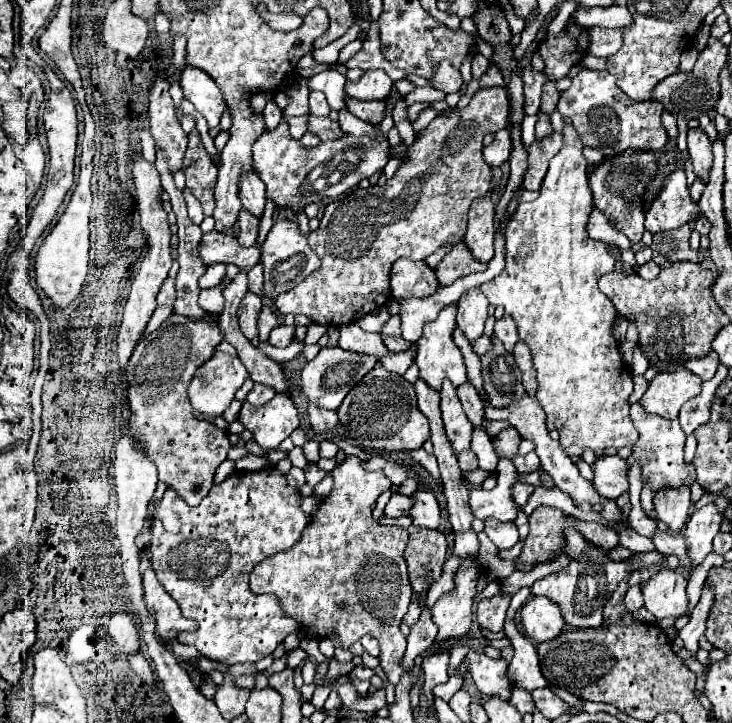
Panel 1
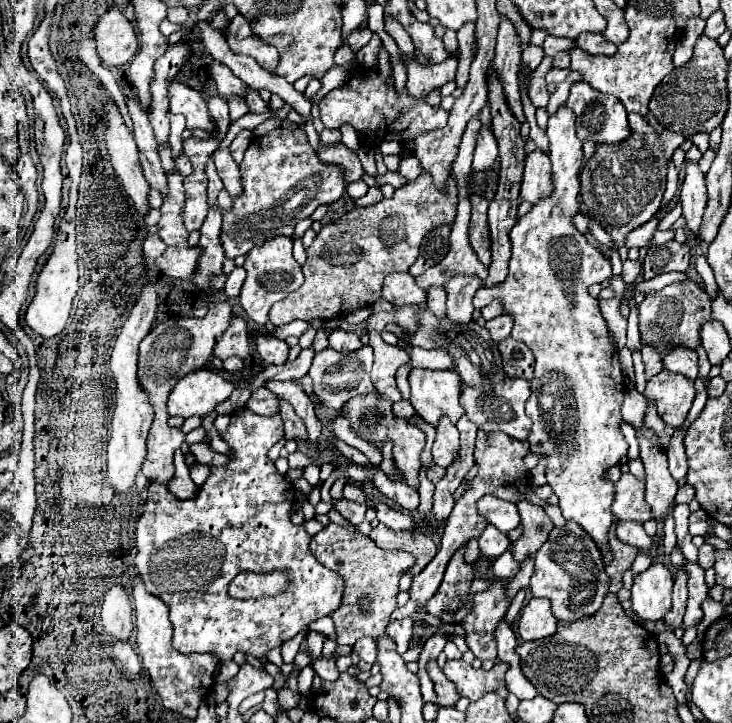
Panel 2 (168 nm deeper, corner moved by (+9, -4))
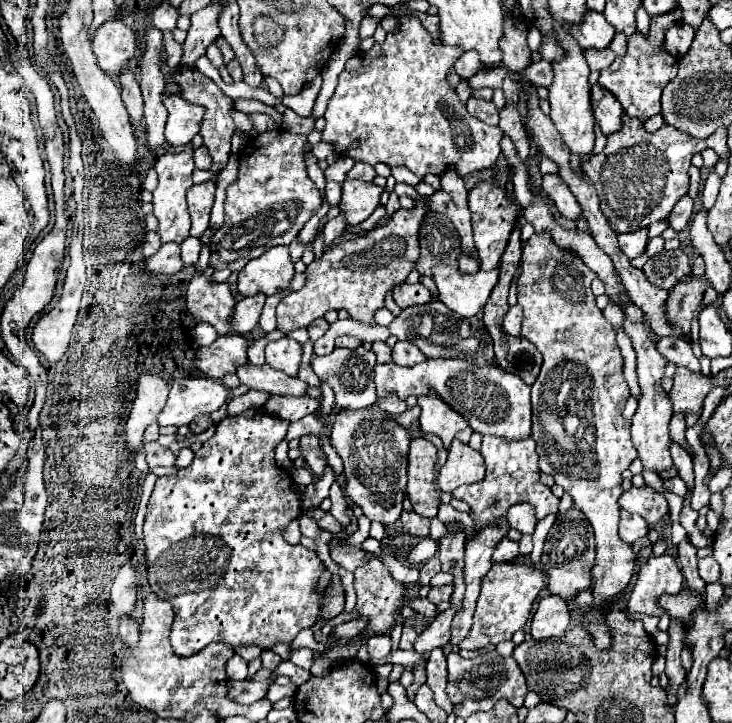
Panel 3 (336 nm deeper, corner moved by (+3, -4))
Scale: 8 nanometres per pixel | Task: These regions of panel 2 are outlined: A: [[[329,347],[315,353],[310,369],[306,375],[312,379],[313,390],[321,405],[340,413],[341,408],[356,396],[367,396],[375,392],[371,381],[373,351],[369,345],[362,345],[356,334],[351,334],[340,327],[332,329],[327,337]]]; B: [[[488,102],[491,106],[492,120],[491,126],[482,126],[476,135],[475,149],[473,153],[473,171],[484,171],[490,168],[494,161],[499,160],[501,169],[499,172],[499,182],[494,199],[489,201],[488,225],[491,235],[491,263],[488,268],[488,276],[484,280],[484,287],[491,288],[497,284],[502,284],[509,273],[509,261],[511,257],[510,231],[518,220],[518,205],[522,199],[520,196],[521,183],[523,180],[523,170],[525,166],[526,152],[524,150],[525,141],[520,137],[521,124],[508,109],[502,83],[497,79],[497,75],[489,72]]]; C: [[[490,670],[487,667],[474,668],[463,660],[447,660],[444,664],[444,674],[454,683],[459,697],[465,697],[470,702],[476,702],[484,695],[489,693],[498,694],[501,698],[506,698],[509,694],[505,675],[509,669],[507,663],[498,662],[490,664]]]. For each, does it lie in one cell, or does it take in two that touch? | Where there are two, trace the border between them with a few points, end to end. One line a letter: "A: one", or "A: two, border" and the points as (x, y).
A: two, border (329, 347), (338, 351), (353, 351), (362, 347)
B: two, border (491, 126), (490, 129), (495, 137), (498, 148), (498, 159)
C: one

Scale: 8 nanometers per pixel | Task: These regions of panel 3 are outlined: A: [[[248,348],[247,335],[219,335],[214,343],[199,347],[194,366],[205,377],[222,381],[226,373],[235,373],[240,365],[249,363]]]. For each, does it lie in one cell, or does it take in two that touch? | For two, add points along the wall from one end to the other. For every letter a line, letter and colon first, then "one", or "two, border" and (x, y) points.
A: one

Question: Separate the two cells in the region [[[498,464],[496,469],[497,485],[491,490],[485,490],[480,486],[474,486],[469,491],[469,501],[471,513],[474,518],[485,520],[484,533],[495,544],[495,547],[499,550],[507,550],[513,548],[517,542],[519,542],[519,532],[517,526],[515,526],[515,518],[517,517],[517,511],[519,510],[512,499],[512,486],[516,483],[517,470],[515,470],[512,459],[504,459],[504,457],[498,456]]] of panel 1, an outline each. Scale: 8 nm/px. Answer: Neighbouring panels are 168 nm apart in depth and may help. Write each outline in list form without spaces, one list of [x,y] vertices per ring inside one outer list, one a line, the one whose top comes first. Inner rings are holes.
[[[498,456],[496,469],[497,485],[491,490],[474,486],[469,491],[471,513],[474,518],[481,520],[494,519],[500,522],[514,521],[519,510],[512,499],[512,486],[516,483],[517,470],[512,459]]]
[[[485,519],[484,533],[499,550],[513,548],[519,542],[519,532],[515,522],[500,522],[494,519]]]

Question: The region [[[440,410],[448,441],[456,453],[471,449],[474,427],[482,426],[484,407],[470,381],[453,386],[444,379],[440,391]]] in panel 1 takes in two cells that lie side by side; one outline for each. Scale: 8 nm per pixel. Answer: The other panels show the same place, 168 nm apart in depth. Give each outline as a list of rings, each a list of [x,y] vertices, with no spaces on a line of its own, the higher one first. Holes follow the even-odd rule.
[[[444,379],[440,391],[440,410],[448,441],[456,453],[471,449],[474,426],[463,411],[456,393],[456,386],[449,379]]]
[[[470,381],[460,384],[460,386],[456,387],[456,393],[472,426],[481,427],[482,418],[484,418],[484,407],[481,397],[473,387],[473,384]]]

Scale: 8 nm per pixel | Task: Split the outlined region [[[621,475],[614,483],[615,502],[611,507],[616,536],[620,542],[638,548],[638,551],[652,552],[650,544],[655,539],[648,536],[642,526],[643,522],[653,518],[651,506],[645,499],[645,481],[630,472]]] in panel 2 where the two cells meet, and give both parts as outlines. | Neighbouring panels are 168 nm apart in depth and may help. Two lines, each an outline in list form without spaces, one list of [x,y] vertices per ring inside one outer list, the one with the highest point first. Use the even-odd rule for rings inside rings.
[[[630,472],[622,473],[616,483],[615,502],[611,507],[615,519],[646,522],[652,520],[651,506],[645,499],[645,481]]]
[[[615,519],[614,525],[616,536],[620,542],[638,548],[638,551],[652,552],[653,549],[650,548],[650,544],[654,543],[655,539],[646,534],[642,522]]]

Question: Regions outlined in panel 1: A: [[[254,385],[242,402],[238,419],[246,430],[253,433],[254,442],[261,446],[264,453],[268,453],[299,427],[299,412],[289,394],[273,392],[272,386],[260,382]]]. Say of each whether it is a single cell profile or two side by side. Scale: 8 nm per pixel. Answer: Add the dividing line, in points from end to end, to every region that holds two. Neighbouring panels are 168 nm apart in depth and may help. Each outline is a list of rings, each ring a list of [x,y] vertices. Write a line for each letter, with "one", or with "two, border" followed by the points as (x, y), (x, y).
A: two, border (274, 392), (268, 400), (258, 405), (245, 401)

